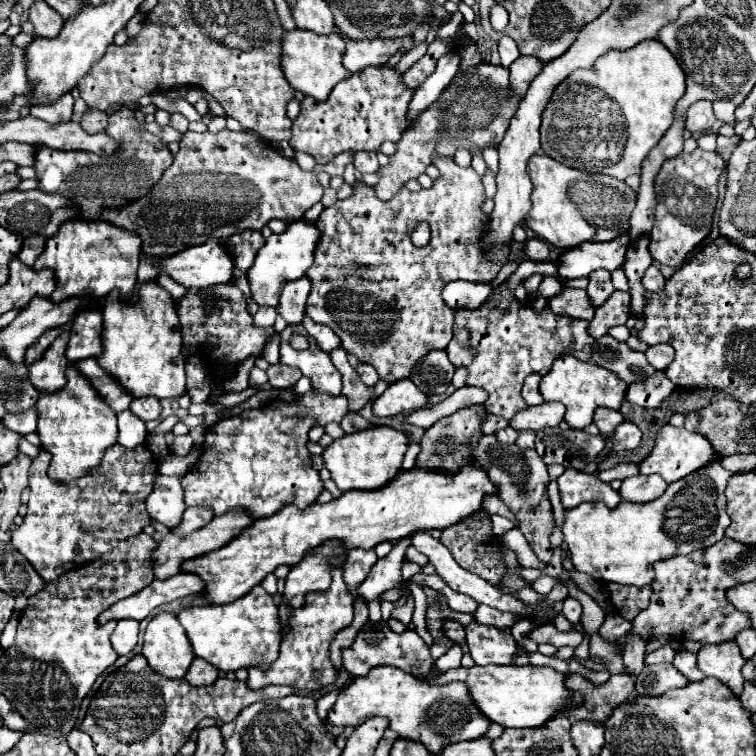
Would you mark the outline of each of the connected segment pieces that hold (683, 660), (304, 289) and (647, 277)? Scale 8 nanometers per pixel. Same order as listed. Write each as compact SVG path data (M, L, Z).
M679 651L673 659L673 667L681 671L681 675L685 675L689 681L701 681L705 677L695 665L695 655L689 651Z
M307 277L285 283L277 311L289 325L299 325L305 317L305 299L309 295L309 289L311 283Z
M651 265L643 275L643 285L647 291L661 291L661 287L665 285L665 277L655 265Z

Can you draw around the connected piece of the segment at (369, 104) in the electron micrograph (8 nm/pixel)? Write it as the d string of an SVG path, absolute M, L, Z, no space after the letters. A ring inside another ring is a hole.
M367 67L361 73L341 81L331 91L329 99L319 103L313 97L305 97L301 101L301 113L293 123L291 147L297 151L305 151L315 157L319 165L327 165L333 161L335 155L343 151L377 151L383 141L399 141L403 131L407 129L407 105L411 99L411 91L401 83L401 75L387 67Z

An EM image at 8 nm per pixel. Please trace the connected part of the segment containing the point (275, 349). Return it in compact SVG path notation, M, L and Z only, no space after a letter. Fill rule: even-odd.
M273 333L273 335L271 335L269 343L267 343L265 349L263 349L263 357L265 357L271 365L279 361L279 333Z

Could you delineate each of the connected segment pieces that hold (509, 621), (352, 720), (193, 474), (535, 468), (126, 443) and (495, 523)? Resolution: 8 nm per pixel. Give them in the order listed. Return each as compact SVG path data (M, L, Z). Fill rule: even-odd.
M479 605L475 611L475 621L483 625L491 625L497 629L511 629L515 625L515 617L503 611L497 611L495 607L489 605Z
M373 667L365 677L357 677L327 713L327 723L333 727L357 727L365 719L381 715L389 719L389 729L399 737L423 743L431 753L457 741L479 739L491 725L471 701L463 683L443 687L429 685L397 667Z
M309 391L305 395L299 395L299 399L295 399L293 403L273 399L263 407L245 409L235 417L217 421L205 431L203 445L207 447L203 447L199 461L181 479L185 491L185 505L209 507L213 509L213 515L223 515L233 509L245 509L253 519L269 517L287 503L295 503L300 509L313 505L323 489L323 481L319 473L311 467L311 453L307 451L309 441L307 433L315 423L327 425L329 421L341 421L347 413L349 413L349 399L345 399L345 395L333 397Z
M483 435L479 439L479 445L473 451L475 463L479 467L485 467L489 479L497 483L497 493L505 501L505 505L515 513L519 521L519 529L523 531L527 543L531 545L533 553L539 557L539 561L551 561L553 555L553 545L549 541L553 533L553 511L551 511L551 501L547 495L547 483L549 483L549 473L547 465L543 459L537 455L535 449L521 451L517 445L505 445L495 439L495 435Z
M123 411L117 415L119 421L119 437L117 443L125 449L133 449L137 445L143 445L147 439L147 429L141 419L137 419L131 411Z
M491 515L491 529L495 535L503 535L505 531L509 531L513 527L513 523L505 517L499 517L499 515Z

